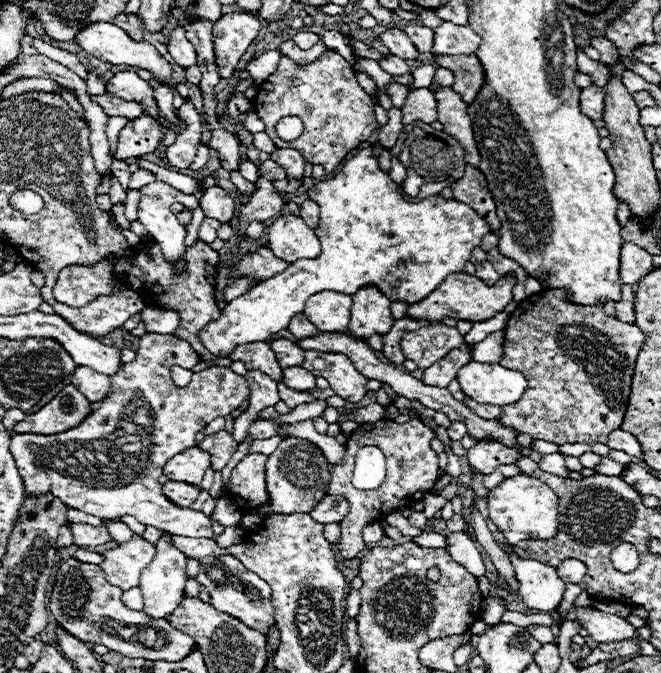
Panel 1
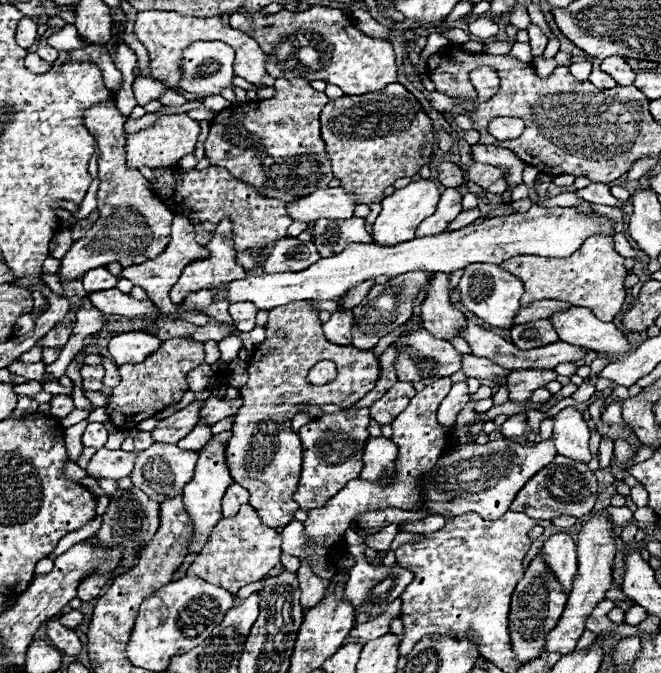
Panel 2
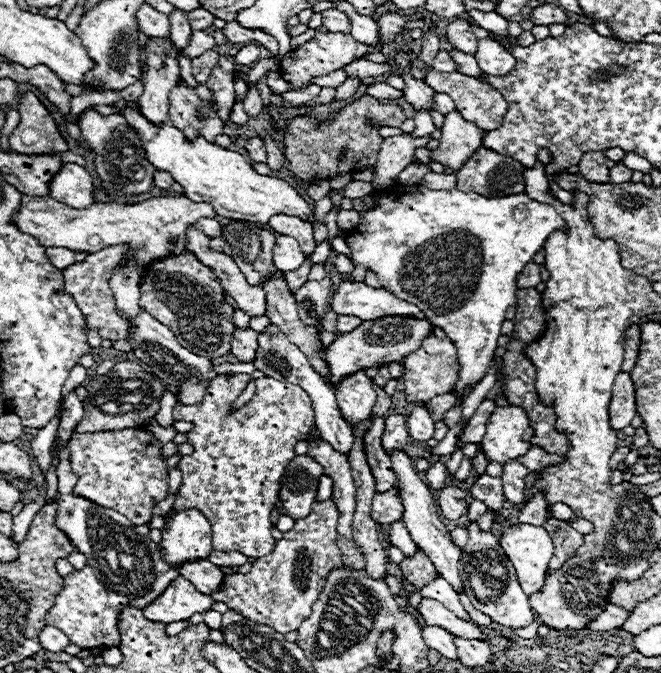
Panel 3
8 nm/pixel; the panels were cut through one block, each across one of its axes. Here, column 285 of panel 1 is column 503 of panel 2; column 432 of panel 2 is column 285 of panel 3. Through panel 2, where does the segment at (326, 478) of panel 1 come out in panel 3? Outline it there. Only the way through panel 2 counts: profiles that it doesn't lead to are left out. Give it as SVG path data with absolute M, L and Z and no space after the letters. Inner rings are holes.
M294 456L286 466L280 482L280 508L294 520L310 514L310 504L316 500L322 466L310 456Z

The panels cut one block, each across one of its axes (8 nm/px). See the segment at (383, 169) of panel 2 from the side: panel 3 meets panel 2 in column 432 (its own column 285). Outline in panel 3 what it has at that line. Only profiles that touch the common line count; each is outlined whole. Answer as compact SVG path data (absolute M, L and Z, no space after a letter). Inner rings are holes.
M362 96L360 100L354 100L352 104L342 108L334 120L328 120L322 126L318 126L318 122L310 116L290 120L290 124L284 128L284 148L286 148L284 156L288 170L292 170L298 178L306 182L316 182L316 180L328 180L342 172L372 166L376 162L382 136L378 134L378 128L368 128L366 124L368 116L380 122L382 126L396 126L396 128L406 120L406 114L398 104L380 104L372 96ZM344 148L346 148L346 160L338 162L338 154Z

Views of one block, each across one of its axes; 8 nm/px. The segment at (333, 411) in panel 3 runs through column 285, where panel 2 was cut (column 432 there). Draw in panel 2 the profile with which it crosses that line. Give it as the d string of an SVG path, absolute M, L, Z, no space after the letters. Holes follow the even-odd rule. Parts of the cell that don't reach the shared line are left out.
M416 328L416 330L404 334L396 342L396 354L398 356L394 360L394 368L396 368L398 380L428 384L428 382L434 382L436 378L444 378L444 376L450 376L450 372L460 370L460 354L450 346L450 342L434 338L424 328Z

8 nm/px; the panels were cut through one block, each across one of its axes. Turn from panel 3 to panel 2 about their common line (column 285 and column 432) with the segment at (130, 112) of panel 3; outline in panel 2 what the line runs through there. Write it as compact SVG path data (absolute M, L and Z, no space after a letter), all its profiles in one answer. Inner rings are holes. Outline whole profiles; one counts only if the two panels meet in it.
M432 180L410 182L406 188L394 190L392 196L386 196L382 200L382 212L378 214L378 218L374 222L374 242L382 244L382 246L392 246L396 242L408 242L412 238L416 238L416 228L420 226L420 222L424 218L428 218L436 212L438 200L440 200L440 190L438 190L436 182L432 182Z

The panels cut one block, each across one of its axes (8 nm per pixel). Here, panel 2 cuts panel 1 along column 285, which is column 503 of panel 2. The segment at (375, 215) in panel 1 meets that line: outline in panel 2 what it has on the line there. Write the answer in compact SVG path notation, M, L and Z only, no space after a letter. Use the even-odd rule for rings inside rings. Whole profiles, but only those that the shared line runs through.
M472 264L464 268L458 292L460 292L460 302L470 312L474 312L478 318L486 320L496 328L508 330L514 324L516 312L520 308L520 296L524 294L524 286L516 276L508 274L506 270L500 270L500 266L496 264Z

